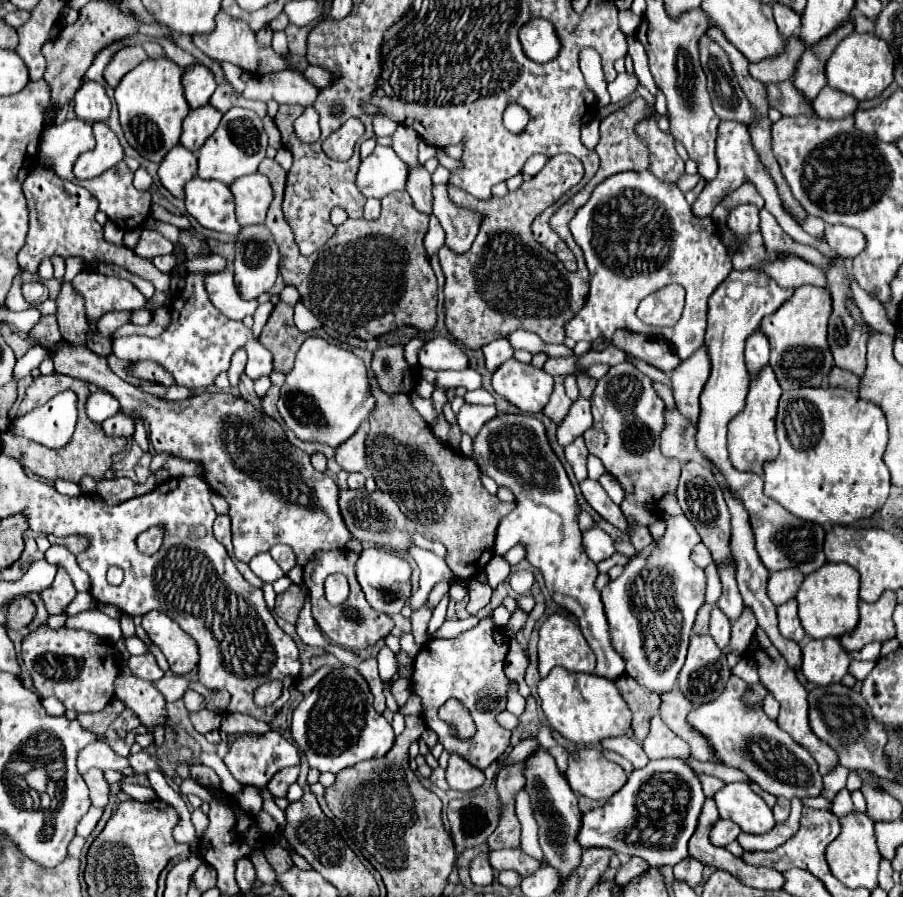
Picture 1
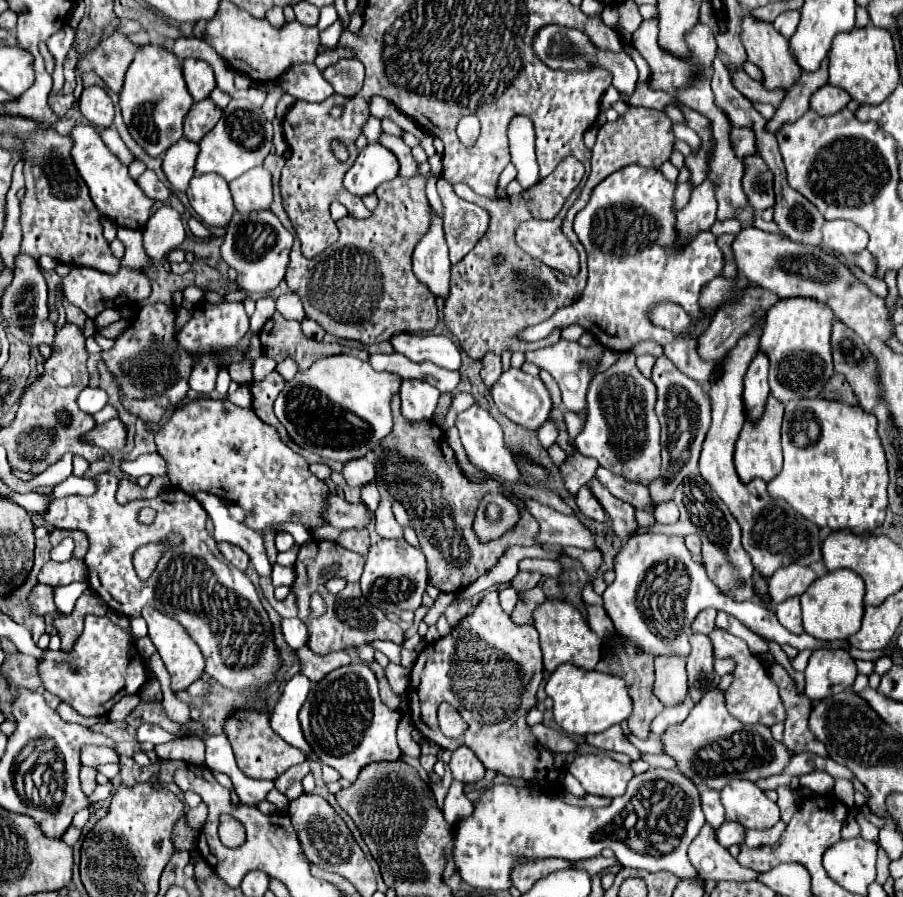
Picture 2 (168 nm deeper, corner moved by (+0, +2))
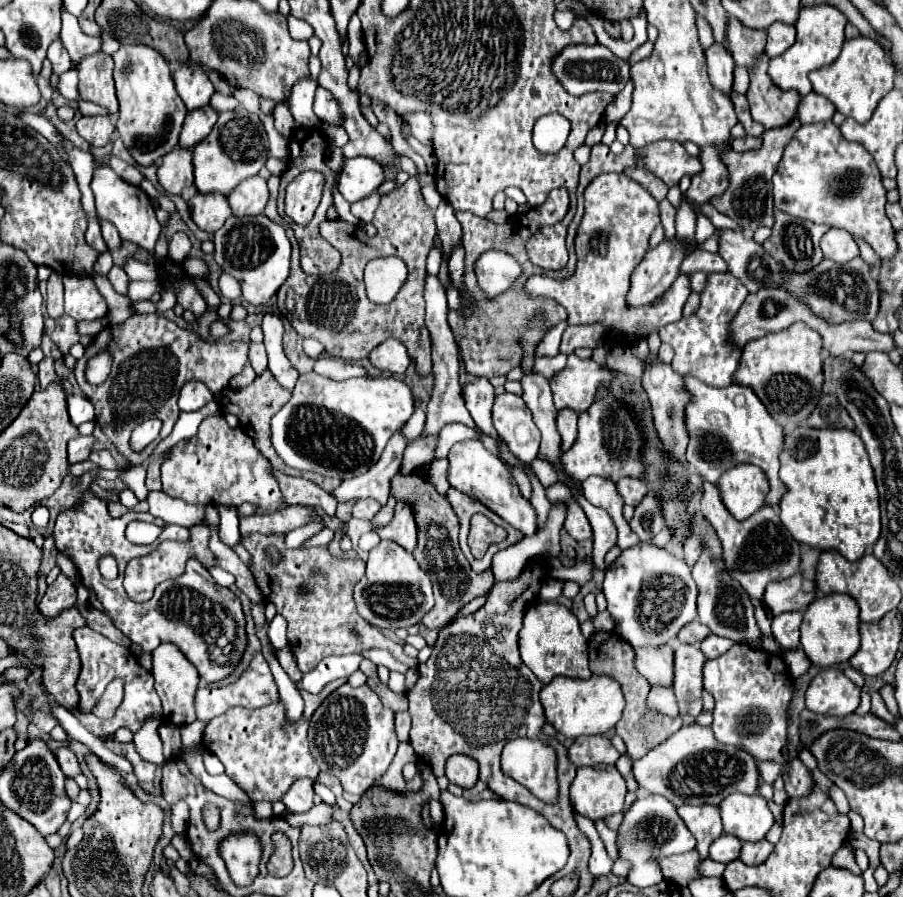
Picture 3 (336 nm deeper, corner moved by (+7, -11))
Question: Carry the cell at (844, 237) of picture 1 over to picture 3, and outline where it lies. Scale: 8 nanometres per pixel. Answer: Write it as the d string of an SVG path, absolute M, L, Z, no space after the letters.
M829 229L821 239L823 257L833 259L835 263L849 263L851 259L859 257L859 245L855 243L853 235L841 229Z

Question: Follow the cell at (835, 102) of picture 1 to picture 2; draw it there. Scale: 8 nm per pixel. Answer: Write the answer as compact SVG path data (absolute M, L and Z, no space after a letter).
M824 84L822 88L818 88L812 98L810 98L810 110L818 112L820 116L830 116L840 112L842 108L846 108L846 104L850 102L848 94L836 86Z

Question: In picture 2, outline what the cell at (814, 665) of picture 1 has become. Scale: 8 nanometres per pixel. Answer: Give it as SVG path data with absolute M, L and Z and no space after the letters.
M820 648L806 666L806 696L816 702L840 694L854 684L856 674L856 664L846 650Z

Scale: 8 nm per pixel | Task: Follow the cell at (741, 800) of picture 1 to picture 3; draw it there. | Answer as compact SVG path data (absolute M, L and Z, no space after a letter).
M733 793L719 805L723 829L741 841L761 841L773 827L773 815L761 795Z

